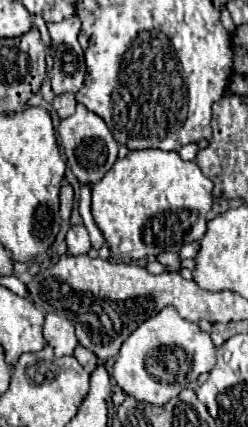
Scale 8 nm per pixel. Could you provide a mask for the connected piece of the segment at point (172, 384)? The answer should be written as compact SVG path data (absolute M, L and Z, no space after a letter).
M165 306L123 342L115 360L113 378L125 394L155 406L163 406L183 388L193 386L199 374L209 372L215 364L215 356L217 348L213 346L211 336L197 324L179 318L173 306Z

